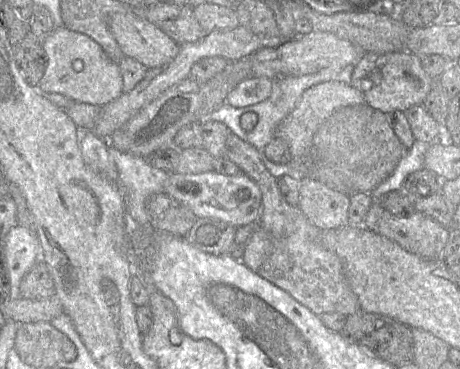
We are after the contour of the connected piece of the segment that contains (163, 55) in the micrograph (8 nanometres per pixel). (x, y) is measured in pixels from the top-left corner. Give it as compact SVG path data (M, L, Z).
M133 11L113 14L109 28L123 54L147 68L168 64L179 52L179 45L172 38Z

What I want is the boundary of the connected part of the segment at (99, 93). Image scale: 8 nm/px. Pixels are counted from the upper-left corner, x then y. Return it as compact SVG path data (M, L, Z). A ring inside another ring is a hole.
M60 26L45 38L42 47L47 57L47 67L39 82L43 91L98 106L105 106L124 93L118 64L89 36Z

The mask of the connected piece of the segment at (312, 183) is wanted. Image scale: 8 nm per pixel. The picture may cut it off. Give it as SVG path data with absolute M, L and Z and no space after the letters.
M310 178L299 182L298 208L320 230L338 229L349 224L349 196Z

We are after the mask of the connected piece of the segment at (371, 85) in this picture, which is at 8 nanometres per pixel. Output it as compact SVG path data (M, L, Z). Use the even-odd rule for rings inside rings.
M407 51L366 53L354 66L351 85L362 93L368 106L386 114L397 110L404 112L411 106L422 104L433 86L433 79L425 73L420 57Z

